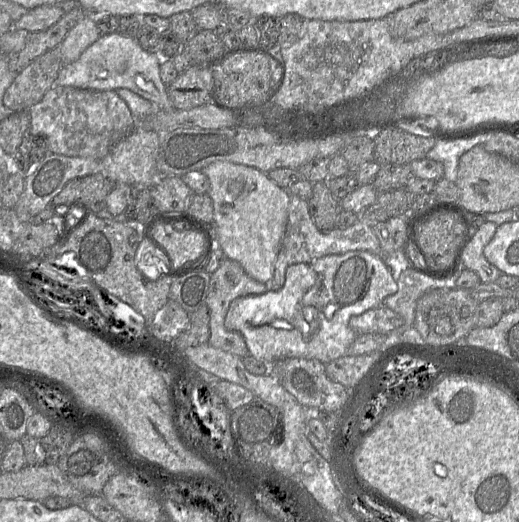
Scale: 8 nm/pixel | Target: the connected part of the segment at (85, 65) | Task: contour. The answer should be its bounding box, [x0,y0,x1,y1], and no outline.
[55,31,175,110]

